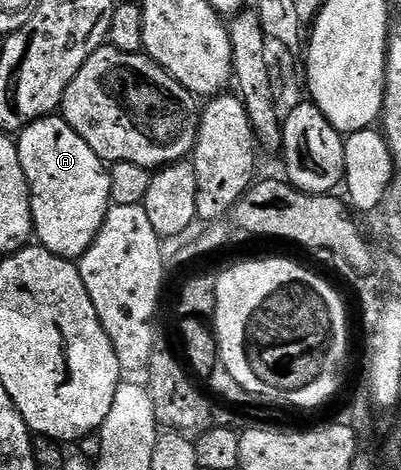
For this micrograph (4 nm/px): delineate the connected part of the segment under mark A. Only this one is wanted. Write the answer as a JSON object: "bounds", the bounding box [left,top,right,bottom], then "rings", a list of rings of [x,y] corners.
{"bounds":[16,115,112,259],"rings":[[[61,115],[33,121],[16,140],[20,167],[24,167],[30,188],[37,244],[67,259],[83,257],[97,239],[112,206],[107,162],[98,158]]]}

